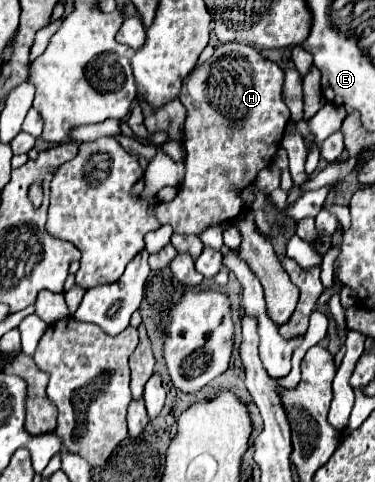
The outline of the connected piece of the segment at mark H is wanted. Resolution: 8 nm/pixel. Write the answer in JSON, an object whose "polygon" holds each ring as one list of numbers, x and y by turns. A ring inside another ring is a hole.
{"polygon":[[238,42,216,46,212,58,190,72,186,84,182,86,180,102,188,112,182,138,182,146,186,150,186,178,180,184,178,196,166,204,156,202,152,212,160,224,170,224,174,232,198,236,208,226,233,221,246,210,246,202,240,196,242,188,252,186,258,172,272,166,282,132,290,120,290,110,282,102,282,70,250,46,240,50]]}

